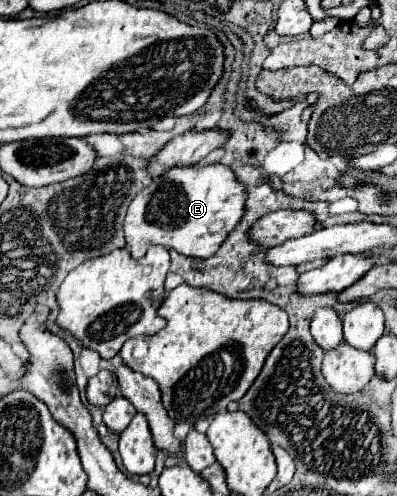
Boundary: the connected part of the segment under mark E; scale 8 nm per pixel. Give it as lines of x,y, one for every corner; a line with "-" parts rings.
173,166
143,188
129,204
123,222
127,238
125,248
133,254
133,258
141,258
153,244
175,248
183,256
209,258
241,222
243,212
245,186
237,182
237,176
229,166

